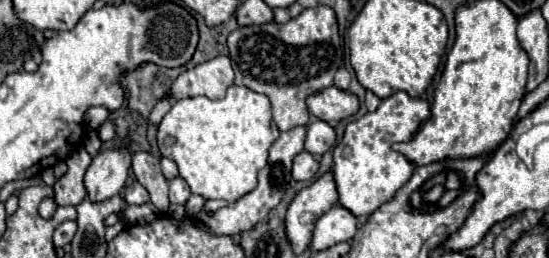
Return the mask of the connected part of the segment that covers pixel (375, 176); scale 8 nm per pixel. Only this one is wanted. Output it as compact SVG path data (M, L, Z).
M395 92L385 98L375 112L361 116L355 122L349 122L343 140L333 150L333 178L337 184L339 204L353 212L357 218L367 218L381 204L393 198L393 194L409 180L413 174L413 164L391 146L395 142L411 140L417 128L429 118L429 104L411 98L405 92Z

